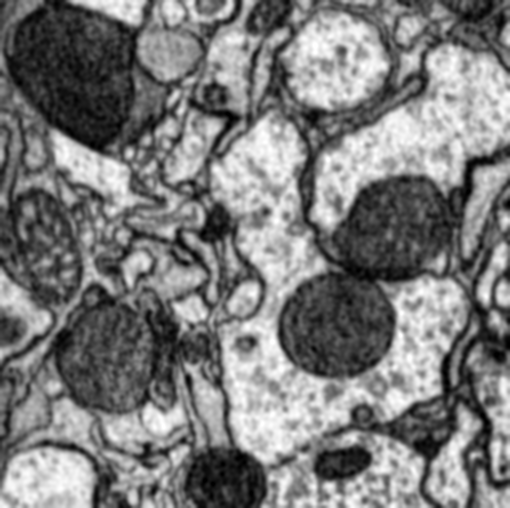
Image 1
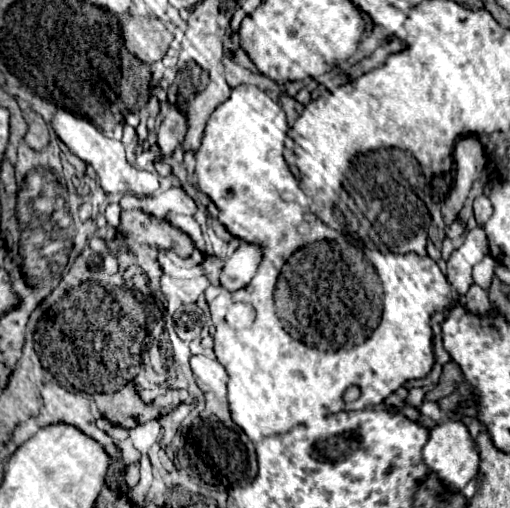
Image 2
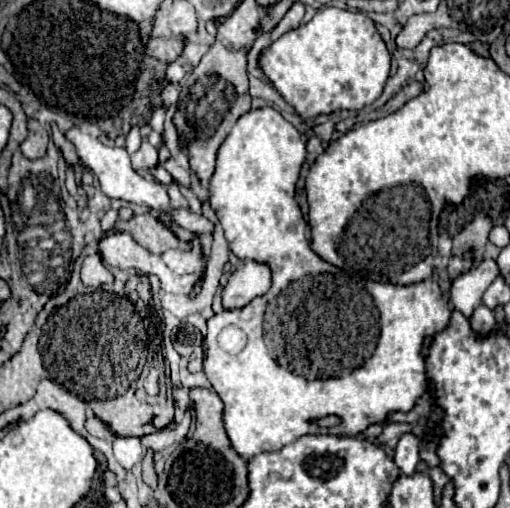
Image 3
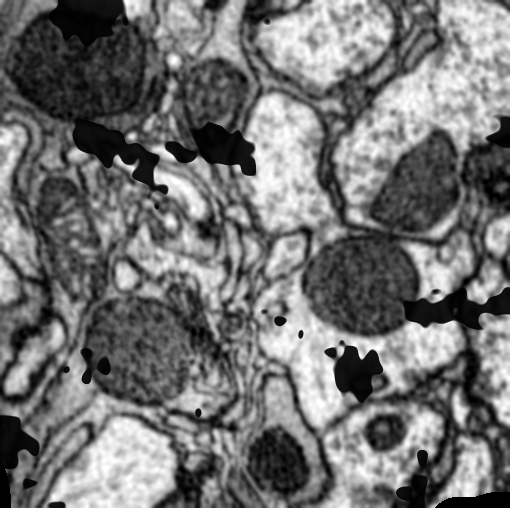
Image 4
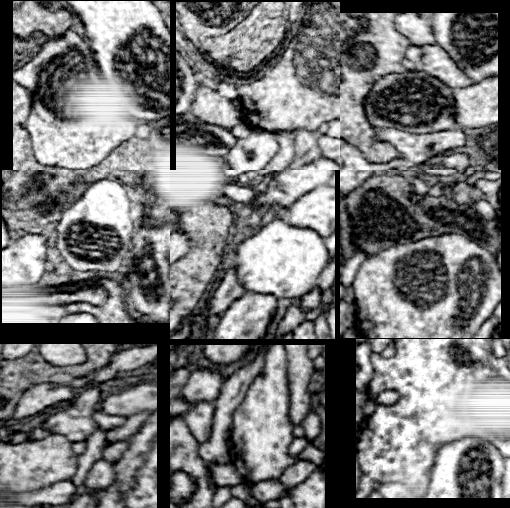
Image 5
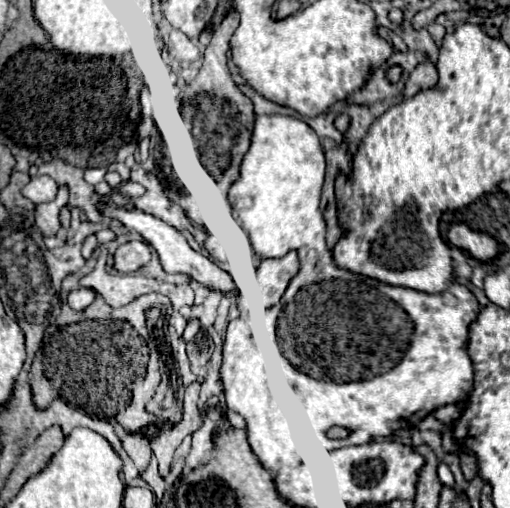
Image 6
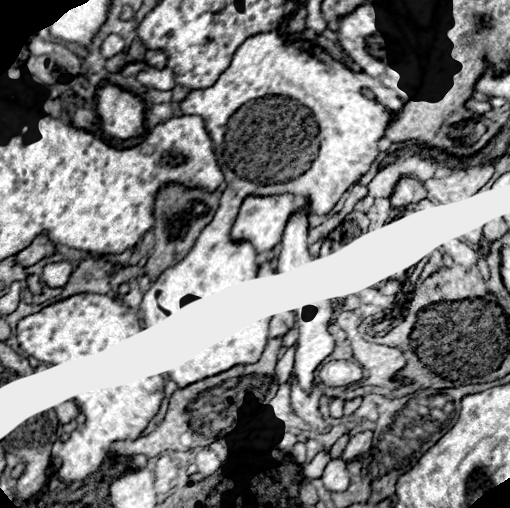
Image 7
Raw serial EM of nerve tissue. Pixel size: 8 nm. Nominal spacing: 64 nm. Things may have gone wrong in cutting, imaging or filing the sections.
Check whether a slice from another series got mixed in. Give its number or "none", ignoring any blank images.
5

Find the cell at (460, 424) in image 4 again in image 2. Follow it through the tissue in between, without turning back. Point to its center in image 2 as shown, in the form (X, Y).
(430, 416)

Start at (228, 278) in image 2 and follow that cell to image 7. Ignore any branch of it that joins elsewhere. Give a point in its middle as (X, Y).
(262, 221)

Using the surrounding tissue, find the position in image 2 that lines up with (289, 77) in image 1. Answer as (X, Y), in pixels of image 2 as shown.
(259, 51)

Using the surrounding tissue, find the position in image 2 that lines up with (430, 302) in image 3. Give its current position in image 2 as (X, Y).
(424, 274)

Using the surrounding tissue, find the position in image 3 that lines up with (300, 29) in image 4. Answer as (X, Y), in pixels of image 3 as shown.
(290, 52)

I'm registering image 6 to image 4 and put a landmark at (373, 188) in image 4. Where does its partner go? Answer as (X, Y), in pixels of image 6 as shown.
(364, 226)

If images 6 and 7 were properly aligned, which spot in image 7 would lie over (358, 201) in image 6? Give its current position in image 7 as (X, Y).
(165, 219)

